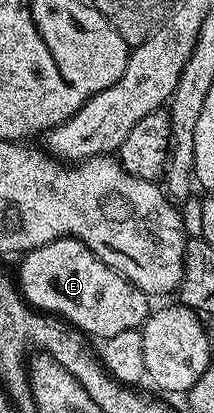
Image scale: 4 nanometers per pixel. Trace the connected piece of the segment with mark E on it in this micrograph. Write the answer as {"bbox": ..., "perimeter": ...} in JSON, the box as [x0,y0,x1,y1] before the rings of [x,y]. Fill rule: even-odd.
{"bbox":[16,238,152,340],"perimeter":[[[60,238],[52,240],[51,243],[44,244],[43,247],[38,247],[35,250],[26,252],[21,260],[23,260],[22,267],[19,268],[18,274],[16,273],[16,281],[21,289],[23,298],[25,298],[34,309],[61,318],[63,322],[75,326],[76,329],[82,331],[83,334],[89,336],[91,339],[101,340],[108,336],[116,336],[120,332],[139,329],[146,323],[147,318],[149,318],[152,313],[152,305],[150,306],[151,299],[145,292],[132,285],[123,274],[118,274],[111,266],[104,264],[104,260],[100,260],[95,256],[79,238]]]}

